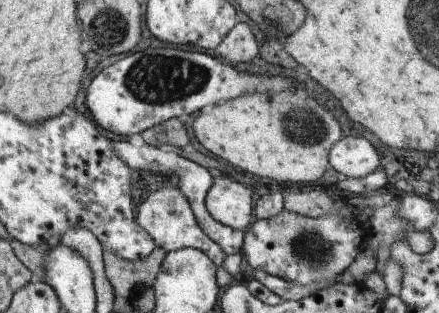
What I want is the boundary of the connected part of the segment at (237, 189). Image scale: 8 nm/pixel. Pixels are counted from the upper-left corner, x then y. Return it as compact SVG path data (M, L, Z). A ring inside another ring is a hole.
M220 173L217 174L217 177L213 177L212 186L205 196L205 206L214 220L234 230L245 232L250 229L250 224L252 224L252 190L236 180L222 176Z

